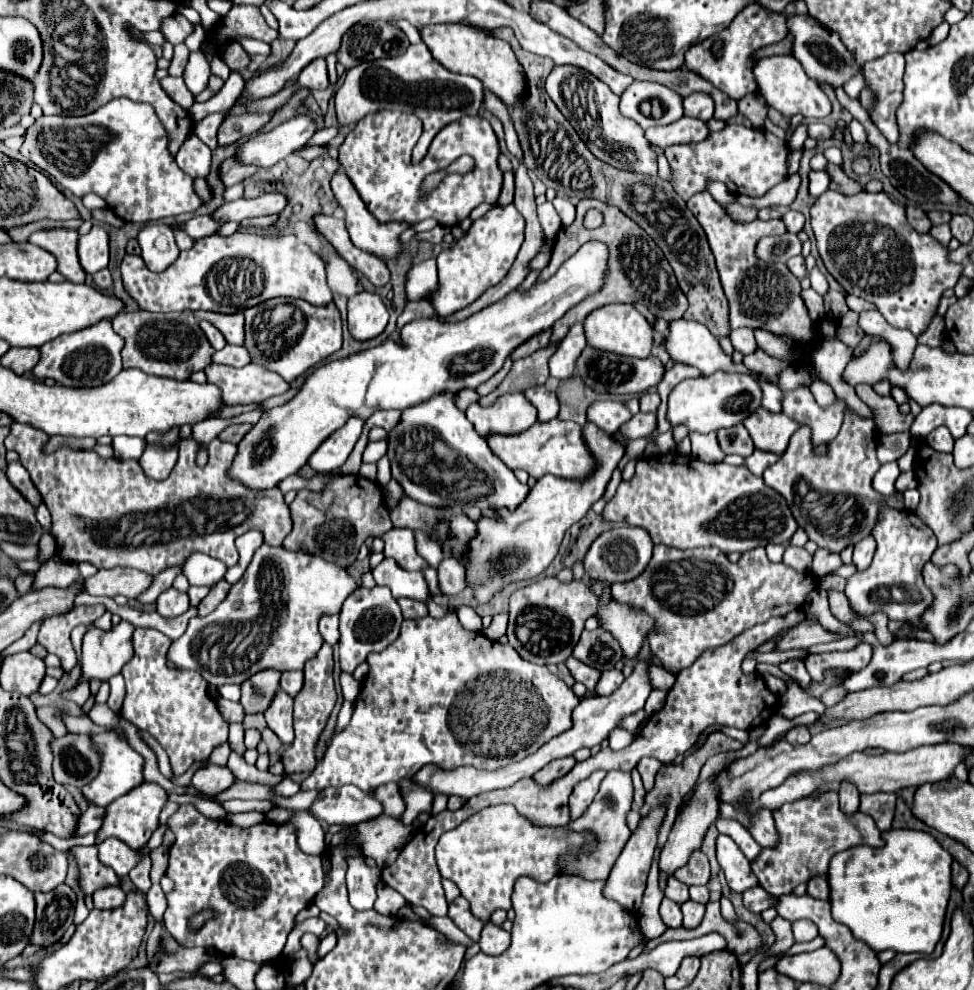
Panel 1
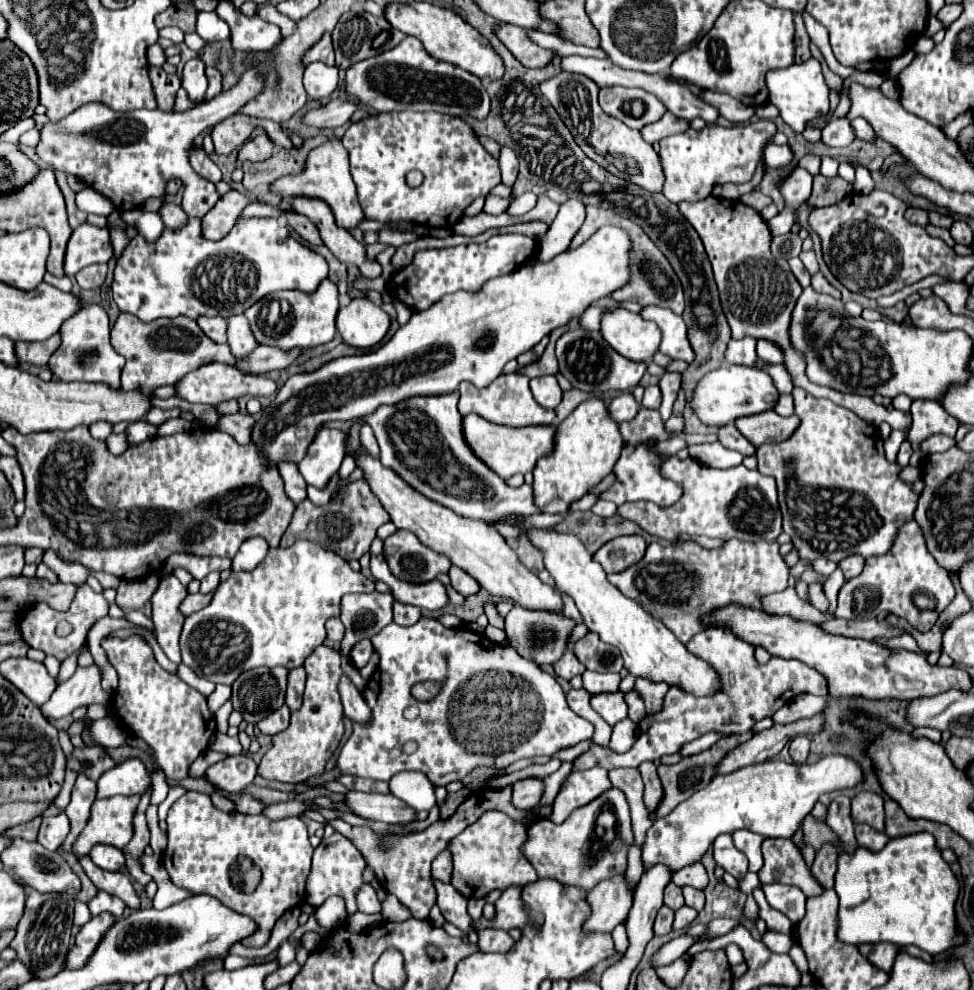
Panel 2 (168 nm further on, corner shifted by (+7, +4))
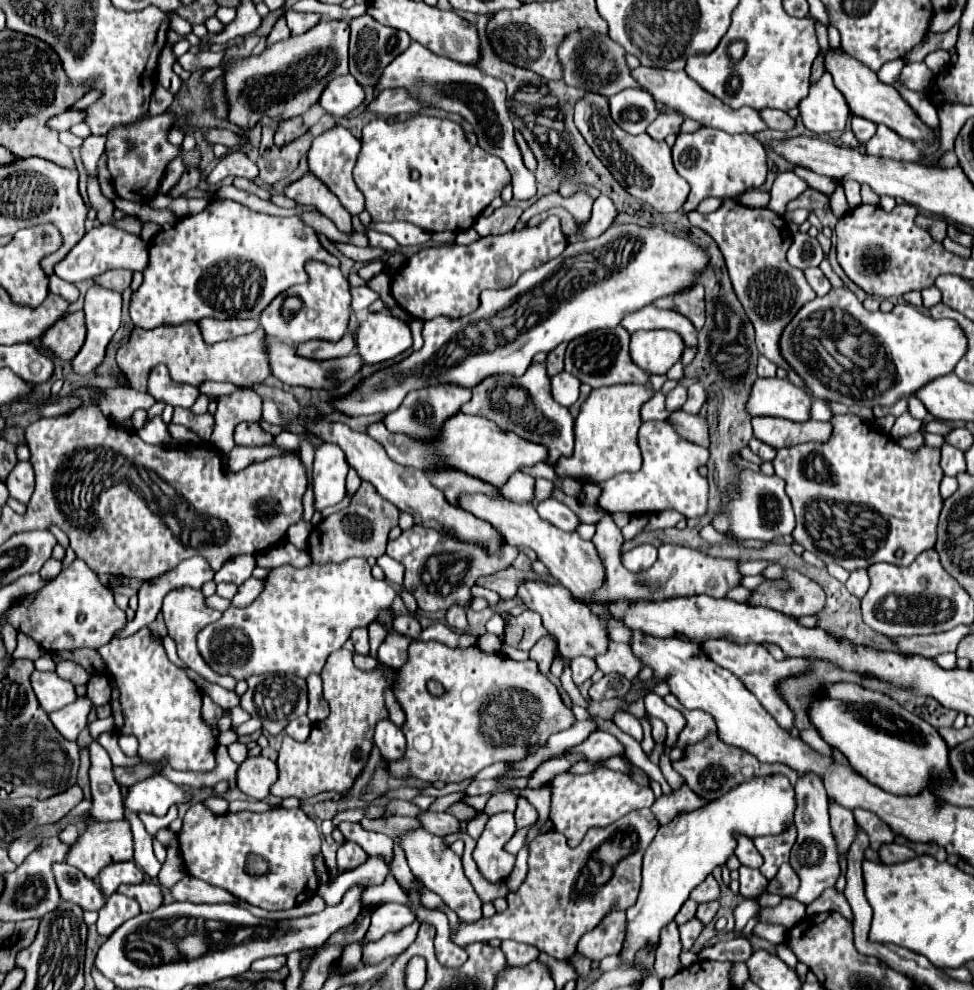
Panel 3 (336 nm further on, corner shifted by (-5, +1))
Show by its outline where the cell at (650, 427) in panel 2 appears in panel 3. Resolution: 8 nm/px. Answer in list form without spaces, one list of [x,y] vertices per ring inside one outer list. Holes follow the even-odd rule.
[[[676,410],[670,414],[668,422],[674,426],[674,430],[682,438],[696,442],[700,446],[708,446],[708,424],[702,416],[694,416],[694,414],[688,414],[684,410]]]

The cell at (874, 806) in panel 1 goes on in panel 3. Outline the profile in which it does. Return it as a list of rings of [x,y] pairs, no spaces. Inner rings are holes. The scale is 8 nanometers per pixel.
[[[856,808],[856,810],[854,810],[854,818],[856,818],[856,822],[864,828],[864,832],[868,834],[872,850],[878,850],[880,844],[894,840],[892,828],[890,828],[884,820],[880,820],[876,814],[872,814],[870,810]]]

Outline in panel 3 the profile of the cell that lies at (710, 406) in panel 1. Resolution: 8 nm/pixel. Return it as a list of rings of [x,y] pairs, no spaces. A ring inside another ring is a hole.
[[[756,378],[746,402],[750,416],[778,416],[794,422],[808,420],[812,398],[788,378]]]

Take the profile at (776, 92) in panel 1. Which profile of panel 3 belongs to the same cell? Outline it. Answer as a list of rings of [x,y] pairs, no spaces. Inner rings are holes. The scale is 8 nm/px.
[[[828,72],[810,86],[810,94],[798,102],[798,110],[804,126],[815,135],[842,132],[850,114],[844,96],[832,84]]]

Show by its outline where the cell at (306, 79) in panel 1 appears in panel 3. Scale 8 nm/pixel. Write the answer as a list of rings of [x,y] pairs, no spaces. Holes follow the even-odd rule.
[[[352,74],[336,76],[332,82],[328,82],[318,102],[332,116],[346,116],[350,110],[358,108],[364,102],[364,90]]]

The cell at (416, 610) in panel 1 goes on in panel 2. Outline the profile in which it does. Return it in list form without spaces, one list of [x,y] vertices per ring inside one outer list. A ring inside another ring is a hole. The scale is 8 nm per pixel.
[[[394,601],[394,623],[402,625],[402,627],[410,627],[420,619],[420,609]]]

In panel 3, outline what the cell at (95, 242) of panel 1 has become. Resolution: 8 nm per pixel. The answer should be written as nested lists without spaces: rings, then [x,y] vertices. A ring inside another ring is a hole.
[[[100,224],[86,232],[86,236],[68,252],[68,256],[56,264],[54,272],[62,280],[76,284],[80,280],[104,274],[106,270],[112,270],[112,268],[128,268],[128,270],[142,272],[146,268],[146,264],[148,264],[148,246],[146,246],[146,242],[142,242],[142,238],[138,238],[130,232],[124,232],[116,226]]]

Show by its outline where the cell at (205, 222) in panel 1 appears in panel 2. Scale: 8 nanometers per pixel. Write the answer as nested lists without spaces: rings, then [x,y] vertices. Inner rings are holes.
[[[240,191],[226,193],[220,199],[220,203],[216,203],[216,207],[212,211],[208,211],[208,215],[204,215],[204,219],[202,219],[204,237],[212,239],[212,241],[226,237],[246,205],[250,205],[248,195],[244,195]]]

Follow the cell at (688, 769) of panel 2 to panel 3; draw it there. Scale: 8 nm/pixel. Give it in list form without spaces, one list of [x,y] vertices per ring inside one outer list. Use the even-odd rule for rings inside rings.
[[[710,734],[696,746],[688,746],[686,758],[672,762],[672,766],[684,778],[684,782],[690,786],[690,790],[704,800],[718,798],[732,786],[736,786],[752,776],[760,776],[760,774],[784,774],[792,784],[796,784],[796,778],[798,778],[796,770],[792,770],[790,766],[756,762],[756,758],[752,758],[752,754],[744,754],[744,750],[736,750],[736,746],[724,746],[724,742],[720,742],[720,738],[716,738],[716,734]]]

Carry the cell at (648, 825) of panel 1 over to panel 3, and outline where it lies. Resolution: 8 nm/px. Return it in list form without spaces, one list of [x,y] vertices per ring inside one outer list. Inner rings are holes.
[[[610,910],[604,916],[602,926],[596,926],[596,930],[590,930],[584,934],[578,942],[580,954],[588,956],[590,960],[598,962],[610,954],[618,954],[620,946],[624,944],[624,930],[628,922],[624,922],[622,910]]]

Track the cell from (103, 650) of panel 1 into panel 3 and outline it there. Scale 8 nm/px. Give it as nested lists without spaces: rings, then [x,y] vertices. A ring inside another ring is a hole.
[[[78,696],[78,700],[72,702],[72,706],[64,706],[60,710],[52,712],[50,720],[64,738],[76,740],[78,734],[82,732],[82,728],[86,726],[86,718],[88,718],[92,706],[94,704],[88,696]]]

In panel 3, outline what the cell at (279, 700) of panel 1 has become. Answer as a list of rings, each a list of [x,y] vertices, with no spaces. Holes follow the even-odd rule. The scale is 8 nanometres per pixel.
[[[300,716],[300,718],[292,720],[292,722],[286,726],[284,732],[286,732],[288,736],[292,736],[294,740],[304,742],[304,740],[308,738],[310,730],[312,730],[312,722],[308,722],[308,716]]]

